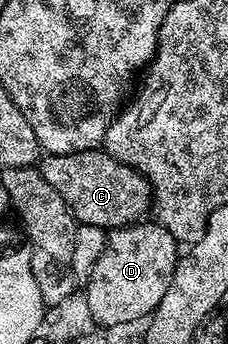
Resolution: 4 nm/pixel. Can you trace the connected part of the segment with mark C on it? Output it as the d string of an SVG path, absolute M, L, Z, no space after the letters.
M100 147L67 152L42 158L38 168L42 179L62 195L66 207L79 224L111 231L143 222L147 213L149 216L150 202L154 197L152 186L127 161L114 159Z

